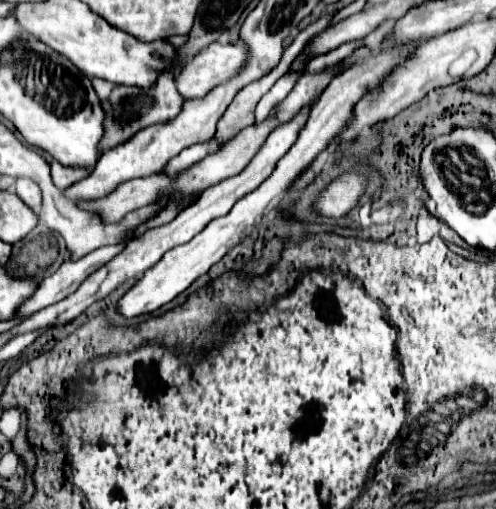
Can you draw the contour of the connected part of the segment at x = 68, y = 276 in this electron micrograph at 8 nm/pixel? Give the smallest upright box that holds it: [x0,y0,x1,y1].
[16,242,126,318]

